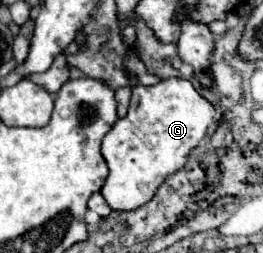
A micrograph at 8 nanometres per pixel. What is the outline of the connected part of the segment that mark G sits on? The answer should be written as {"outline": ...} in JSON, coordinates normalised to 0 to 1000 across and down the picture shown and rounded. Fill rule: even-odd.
{"outline":[[[631,308],[586,340],[510,332],[487,451],[449,466],[388,553],[388,617],[418,688],[380,759],[411,814],[426,830],[517,830],[570,798],[608,727],[707,656],[730,585],[837,482],[821,419],[722,316]]]}

